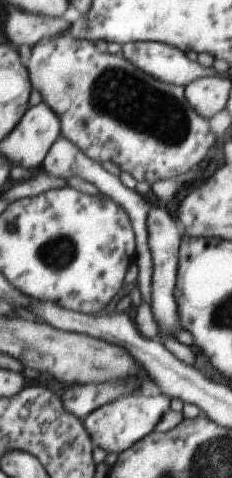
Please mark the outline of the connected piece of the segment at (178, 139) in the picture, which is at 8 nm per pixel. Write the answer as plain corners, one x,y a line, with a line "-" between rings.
65,34
54,37
52,40
48,40
48,42
41,41
31,50
29,60
30,62
28,62
27,66
28,70
30,70
32,86
34,86
34,90
40,93
42,102
48,104
48,106
52,107
61,116
62,136
68,138
68,140
72,140
75,146
78,146
80,150
83,150
87,156
90,156
96,162
102,163
109,161
115,163
123,173
132,174
136,178
136,181
146,181
151,184
156,182
156,180
172,180
172,178
184,176
184,174
192,172
196,166
200,166
200,162
206,158
208,152
212,152
216,144
216,134
212,132
208,118
204,118
204,116
201,116
192,108
190,102
186,99
184,86
174,86
168,84
168,82
162,82
162,80
153,78
152,75
134,66
122,54
100,52
100,48
92,40
80,40
80,38
74,38
72,34

